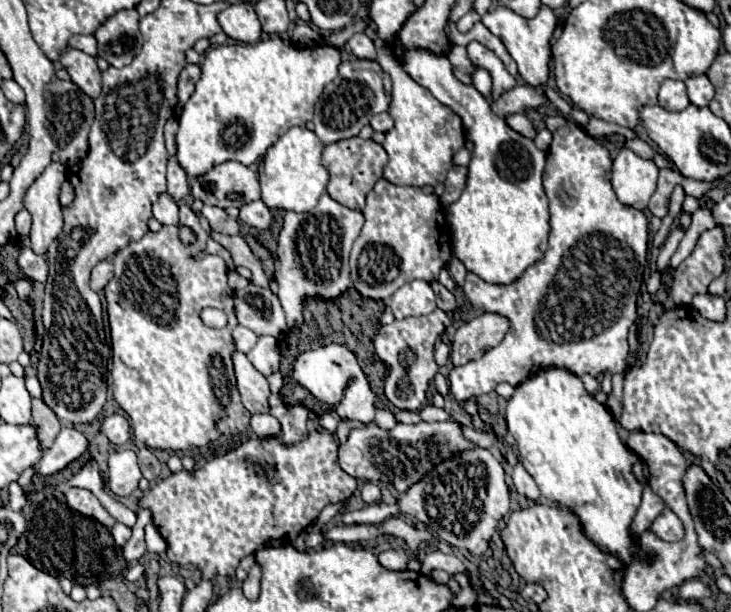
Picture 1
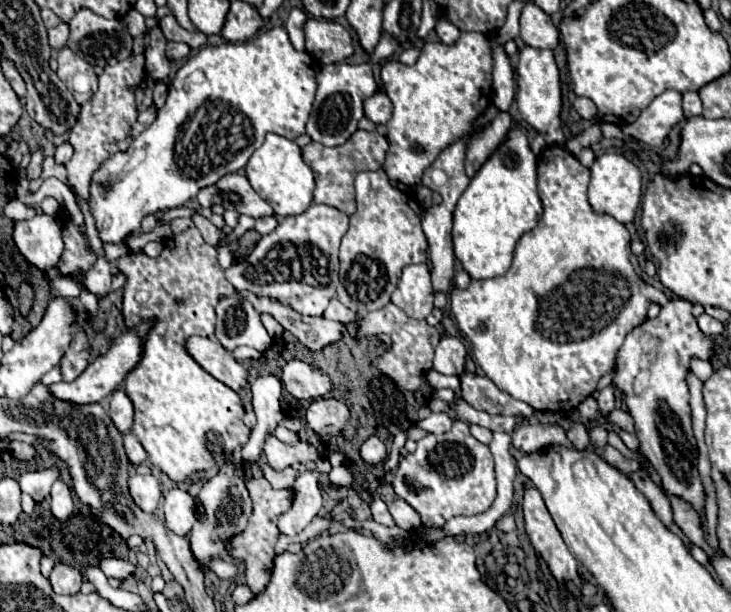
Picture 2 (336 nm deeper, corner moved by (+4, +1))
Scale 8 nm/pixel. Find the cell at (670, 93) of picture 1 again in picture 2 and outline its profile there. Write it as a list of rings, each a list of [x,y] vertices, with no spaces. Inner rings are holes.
[[[665,91],[653,99],[653,103],[639,115],[637,121],[623,127],[623,133],[635,137],[637,141],[659,147],[673,125],[683,121],[683,109],[681,109],[681,93],[679,91]]]

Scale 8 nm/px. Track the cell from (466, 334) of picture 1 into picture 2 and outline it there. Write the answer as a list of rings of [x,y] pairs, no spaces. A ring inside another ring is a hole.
[[[443,337],[435,349],[433,369],[443,375],[457,375],[465,373],[465,357],[467,349],[457,337]]]

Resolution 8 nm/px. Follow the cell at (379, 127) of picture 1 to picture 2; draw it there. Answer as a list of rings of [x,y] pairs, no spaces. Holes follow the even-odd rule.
[[[377,91],[373,99],[365,101],[365,117],[371,119],[373,123],[387,123],[391,119],[391,111],[393,111],[393,103],[383,91]]]

